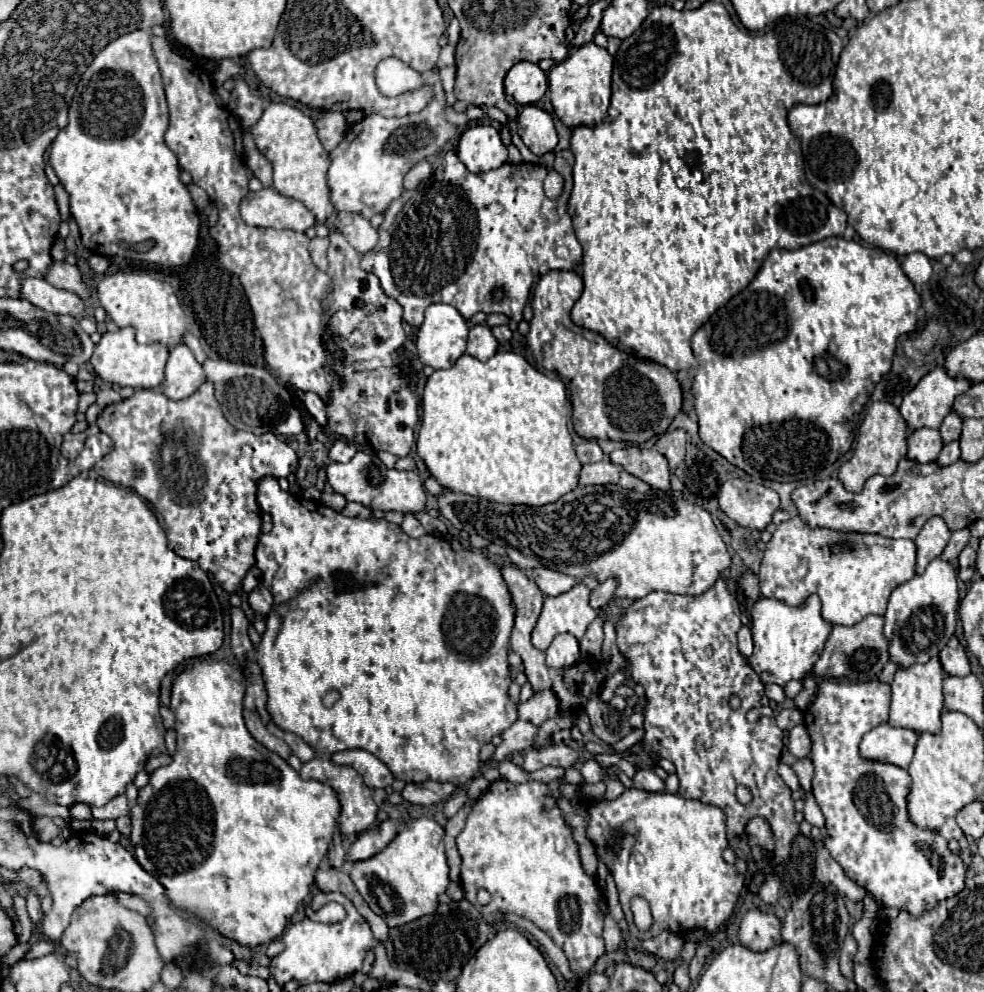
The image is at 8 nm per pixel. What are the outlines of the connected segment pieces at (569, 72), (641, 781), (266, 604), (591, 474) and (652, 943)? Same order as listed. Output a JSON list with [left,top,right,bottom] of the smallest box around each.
[[548,42,612,128],[634,768,666,792],[248,586,274,616],[580,458,622,484],[642,930,684,962]]

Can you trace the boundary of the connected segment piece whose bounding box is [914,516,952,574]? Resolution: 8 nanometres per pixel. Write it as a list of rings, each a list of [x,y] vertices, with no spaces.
[[[934,516],[924,524],[922,532],[914,540],[916,548],[918,548],[918,560],[916,560],[916,572],[918,574],[922,574],[926,570],[926,566],[942,554],[950,536],[952,536],[952,532],[946,526],[944,518],[940,518],[940,516]]]

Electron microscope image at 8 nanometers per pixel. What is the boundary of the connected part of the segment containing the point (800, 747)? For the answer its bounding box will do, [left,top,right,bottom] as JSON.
[788,724,810,758]

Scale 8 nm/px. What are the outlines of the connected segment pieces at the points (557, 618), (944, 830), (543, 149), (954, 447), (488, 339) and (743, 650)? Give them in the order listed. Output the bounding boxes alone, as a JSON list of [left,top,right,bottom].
[[532,582,598,650],[938,818,964,840],[518,106,558,156],[938,440,960,464],[466,324,498,362],[738,626,752,658]]

